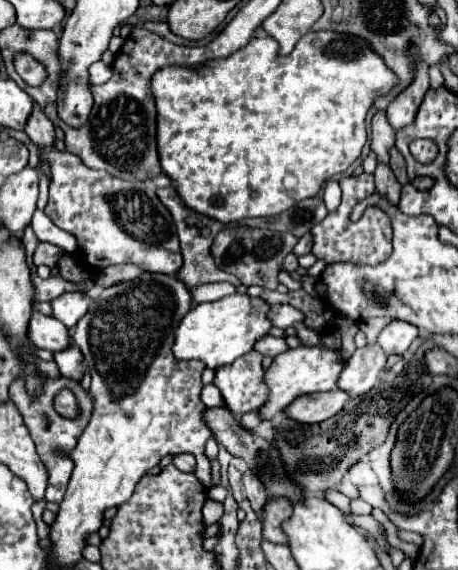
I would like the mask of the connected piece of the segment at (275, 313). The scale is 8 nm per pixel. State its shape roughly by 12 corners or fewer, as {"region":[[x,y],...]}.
{"region":[[272,304],[266,314],[276,328],[304,320],[290,304]]}

